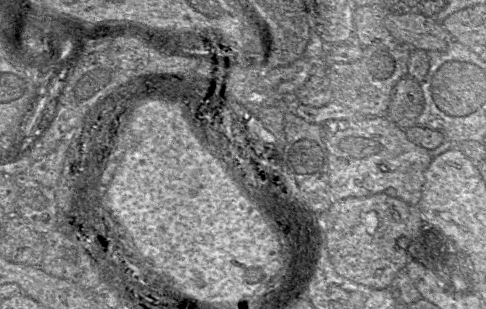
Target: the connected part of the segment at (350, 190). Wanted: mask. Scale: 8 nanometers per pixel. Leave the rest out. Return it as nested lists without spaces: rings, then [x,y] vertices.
[[[379,116],[329,120],[322,126],[323,141],[328,151],[329,187],[333,201],[367,197],[393,188],[400,200],[418,206],[425,171],[433,158],[428,150],[407,138],[406,130],[387,117]]]

